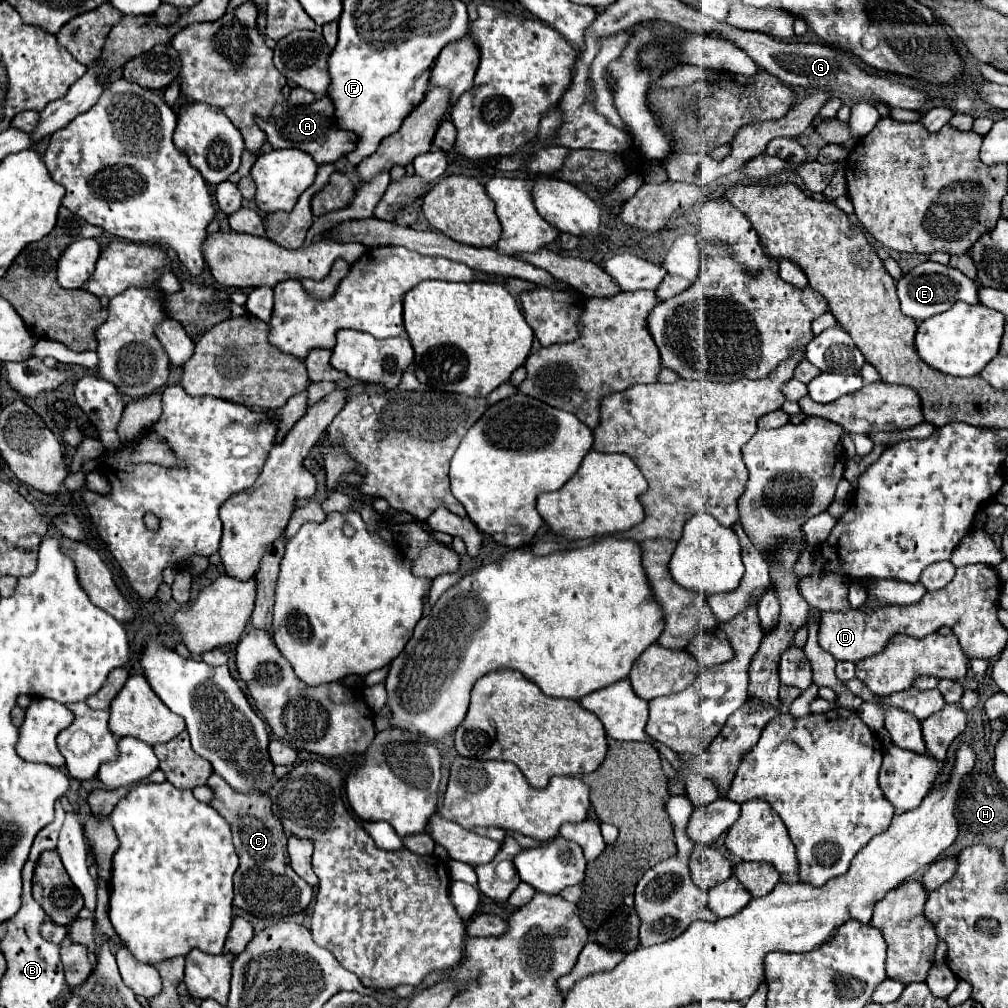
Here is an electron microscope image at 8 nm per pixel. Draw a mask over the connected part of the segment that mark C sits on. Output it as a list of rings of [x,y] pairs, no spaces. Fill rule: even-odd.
[[[211,775],[207,785],[215,791],[215,799],[211,801],[213,809],[217,809],[229,823],[231,823],[231,831],[233,831],[233,845],[237,849],[237,855],[241,859],[239,869],[235,873],[235,899],[233,903],[245,911],[249,911],[251,915],[259,917],[259,919],[283,919],[287,915],[295,915],[307,909],[307,905],[313,901],[313,887],[307,885],[307,881],[303,881],[289,865],[289,857],[287,857],[287,837],[279,825],[279,819],[275,817],[273,809],[271,809],[271,799],[263,797],[259,793],[235,793],[219,775]]]

